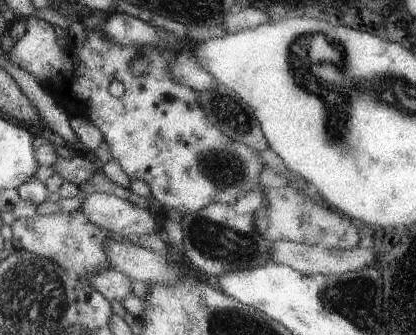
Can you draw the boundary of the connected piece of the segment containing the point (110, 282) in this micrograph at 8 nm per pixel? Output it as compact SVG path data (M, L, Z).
M112 267L88 273L87 278L81 280L99 292L107 301L117 300L120 302L131 292L129 278Z

